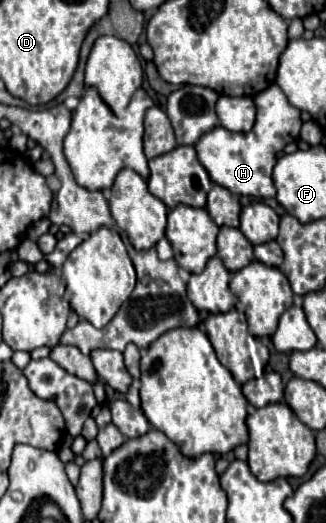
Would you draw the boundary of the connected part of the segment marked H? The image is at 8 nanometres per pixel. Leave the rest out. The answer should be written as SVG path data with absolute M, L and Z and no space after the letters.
M277 84L265 88L253 100L257 106L257 118L255 118L255 126L249 132L231 132L223 126L215 126L213 130L205 132L199 138L195 150L209 178L215 184L225 186L231 194L273 198L275 184L271 172L277 162L275 154L281 152L289 142L295 142L299 138L301 118L299 118L299 110L289 104L285 92Z

